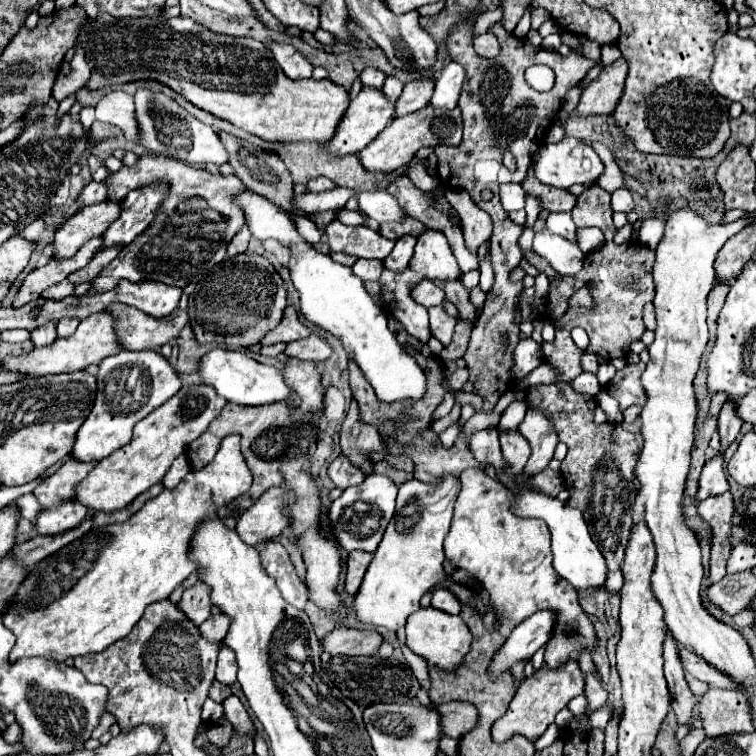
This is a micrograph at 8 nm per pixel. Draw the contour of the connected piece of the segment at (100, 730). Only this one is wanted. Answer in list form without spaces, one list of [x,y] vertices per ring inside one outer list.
[[[104,714],[104,716],[100,718],[100,724],[92,732],[91,738],[99,739],[104,733],[109,731],[114,722],[116,722],[116,720],[112,718],[112,714]]]

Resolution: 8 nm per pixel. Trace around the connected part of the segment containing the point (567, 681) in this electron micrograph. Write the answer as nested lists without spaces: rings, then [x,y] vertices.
[[[568,660],[566,664],[562,664],[558,668],[548,668],[544,664],[540,670],[536,670],[530,678],[526,678],[520,684],[520,690],[512,698],[508,712],[500,720],[494,722],[492,738],[496,742],[508,740],[512,734],[524,734],[530,740],[538,738],[554,722],[554,716],[562,708],[566,708],[572,698],[580,696],[582,692],[584,692],[584,674],[578,666],[578,660]]]

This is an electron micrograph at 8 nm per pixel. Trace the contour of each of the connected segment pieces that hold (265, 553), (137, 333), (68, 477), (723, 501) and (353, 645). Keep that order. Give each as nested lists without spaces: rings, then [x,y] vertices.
[[[278,540],[264,544],[260,548],[260,562],[262,562],[264,572],[276,580],[276,586],[278,586],[282,598],[290,606],[304,610],[304,606],[308,602],[308,590],[306,590],[304,582],[300,580],[300,576],[296,574],[296,568],[294,568],[286,548]]]
[[[112,302],[106,312],[114,318],[116,340],[122,350],[160,350],[188,324],[184,310],[176,310],[168,318],[152,318],[132,306]]]
[[[68,458],[50,478],[32,490],[40,502],[40,508],[48,510],[60,506],[64,500],[70,500],[72,486],[76,486],[76,482],[80,482],[80,478],[84,478],[92,466],[96,466],[96,462],[72,462],[72,458]]]
[[[730,492],[720,494],[716,498],[706,498],[698,504],[698,514],[712,528],[712,550],[710,550],[711,584],[716,584],[726,575],[728,560],[733,545],[730,540],[730,518],[734,514],[734,504]]]
[[[336,626],[320,640],[320,646],[330,656],[372,656],[378,652],[382,636],[374,630],[356,630]]]

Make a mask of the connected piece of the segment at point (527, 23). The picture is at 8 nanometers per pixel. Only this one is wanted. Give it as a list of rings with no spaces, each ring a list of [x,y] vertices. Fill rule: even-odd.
[[[531,4],[527,7],[524,15],[521,20],[517,24],[513,35],[517,36],[517,38],[525,38],[527,36],[529,30],[531,29],[531,12],[530,12]]]

